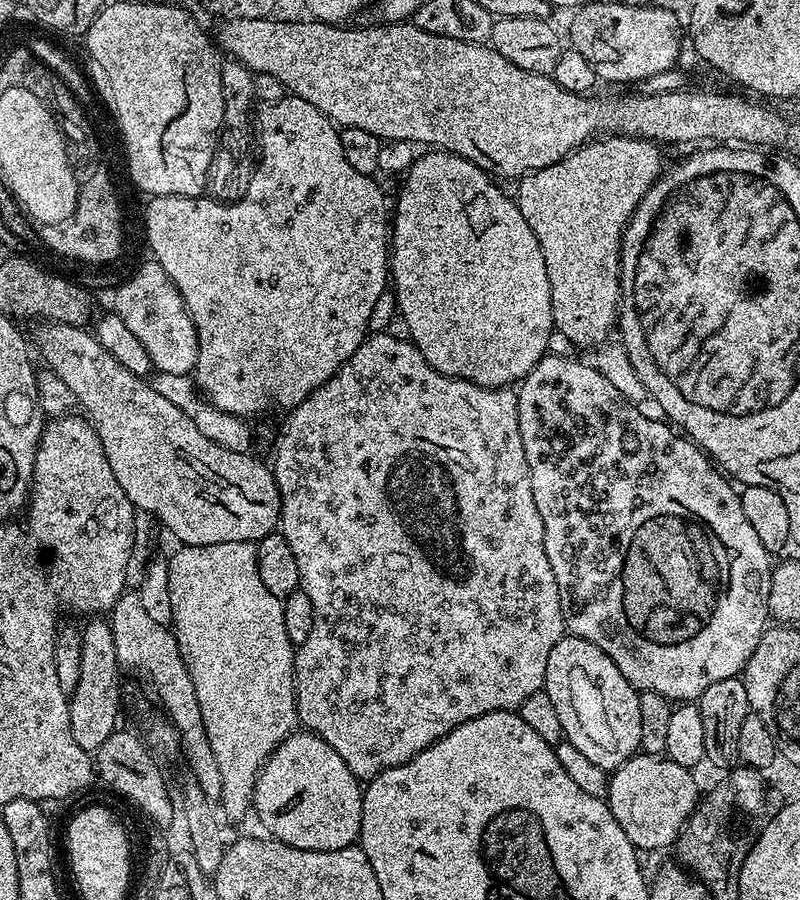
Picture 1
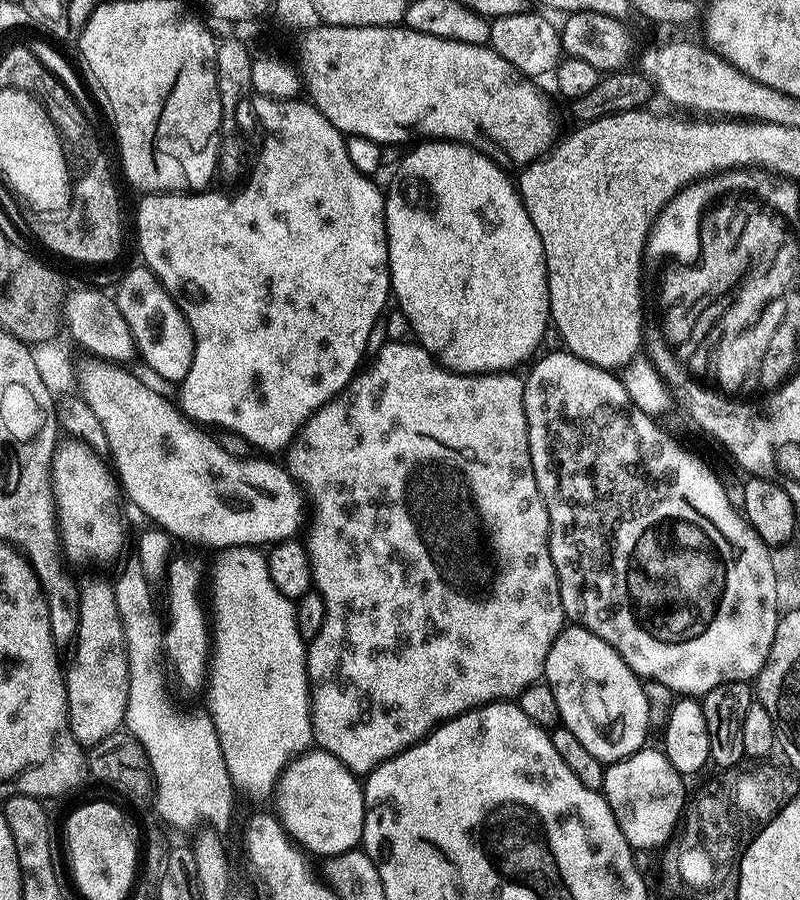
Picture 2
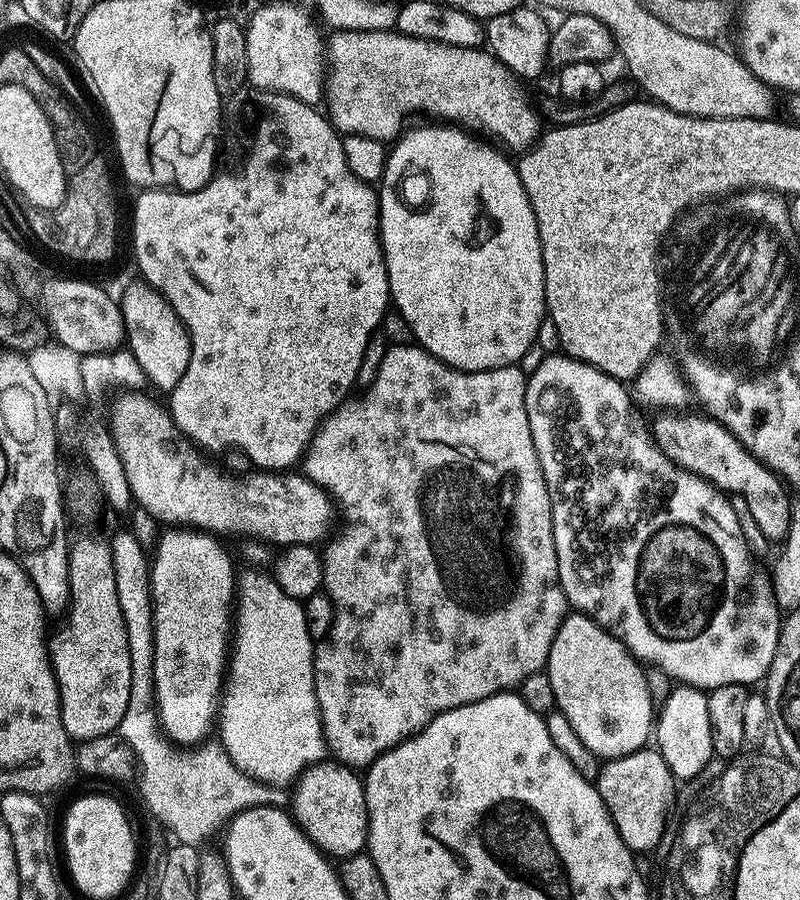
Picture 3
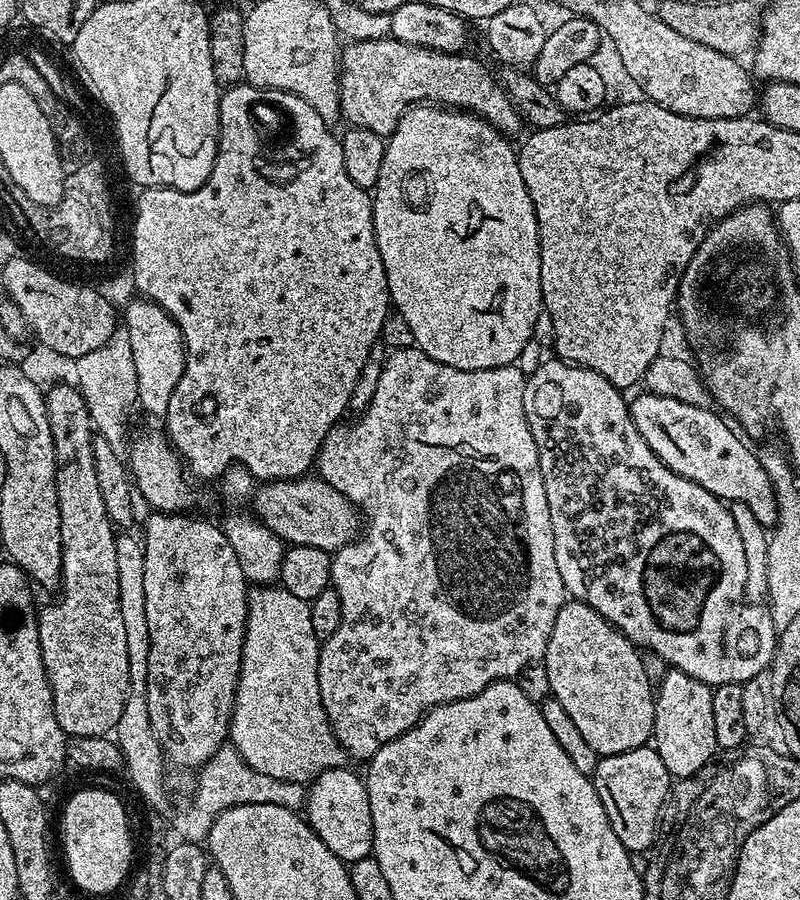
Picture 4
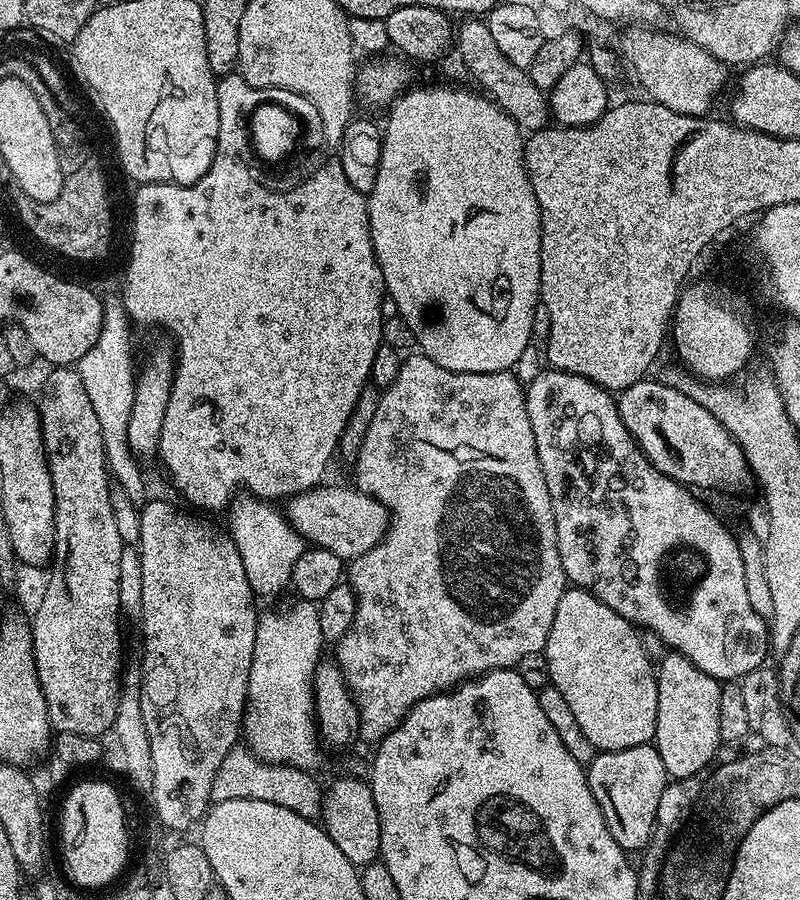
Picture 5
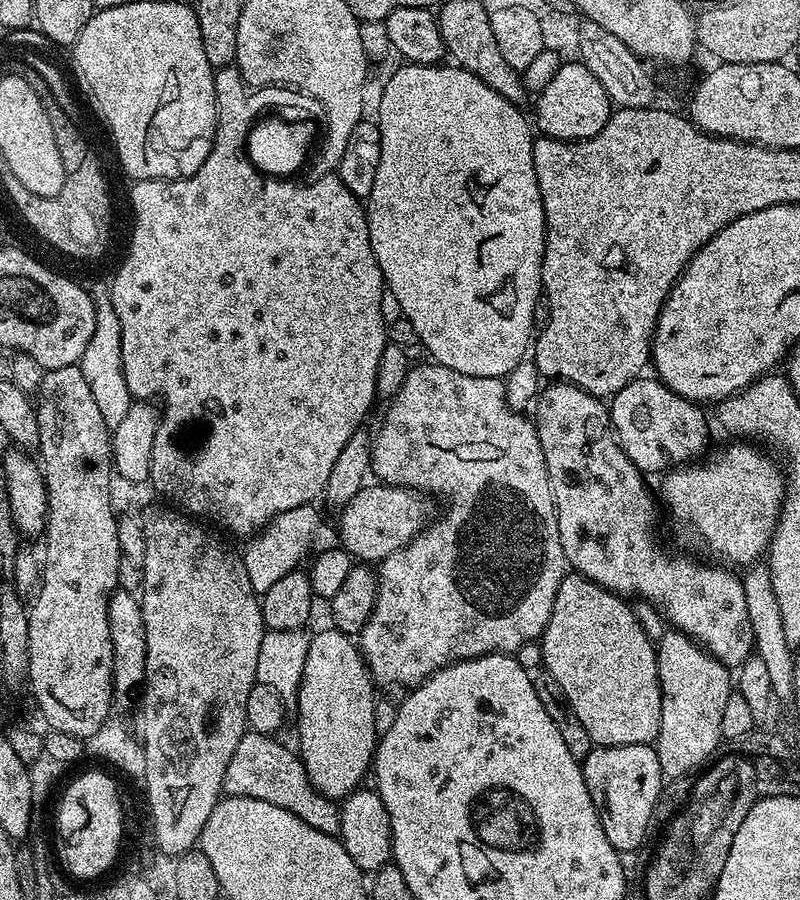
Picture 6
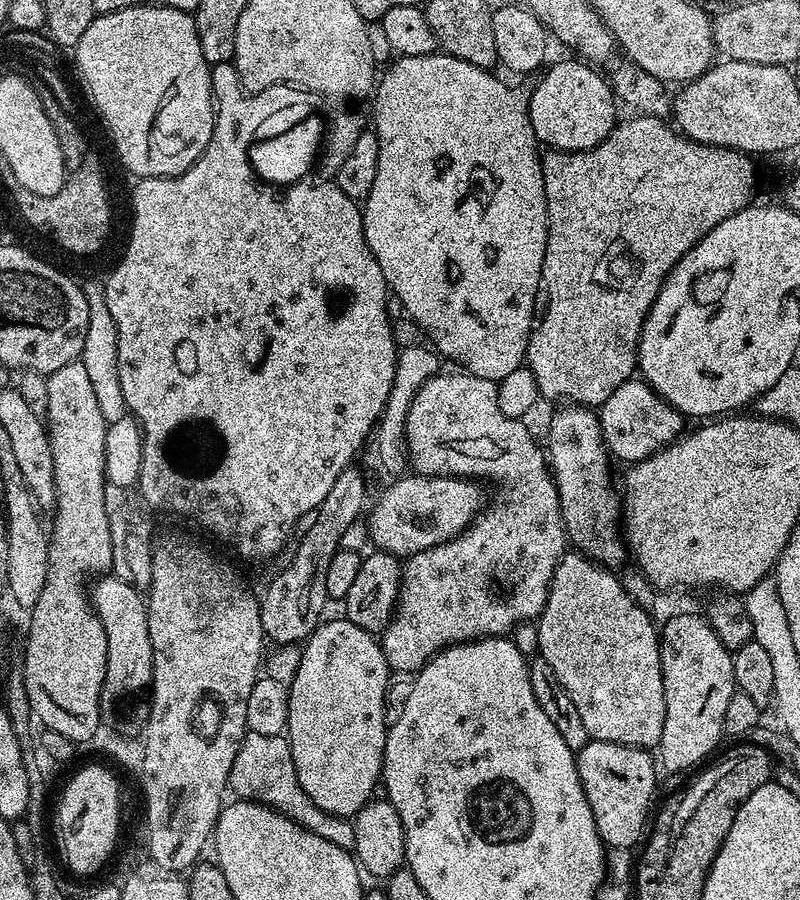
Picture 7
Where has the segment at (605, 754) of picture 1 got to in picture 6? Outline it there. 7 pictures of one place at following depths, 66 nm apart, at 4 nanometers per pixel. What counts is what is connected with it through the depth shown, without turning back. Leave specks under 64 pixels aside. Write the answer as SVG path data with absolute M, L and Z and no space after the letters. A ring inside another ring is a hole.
M565 575L562 586L558 586L554 610L539 646L544 655L547 675L552 676L558 686L562 686L574 714L578 714L578 722L586 726L586 734L590 734L593 745L617 748L631 744L652 744L655 741L662 722L656 644L642 630L633 605L625 597L596 584L588 576Z

